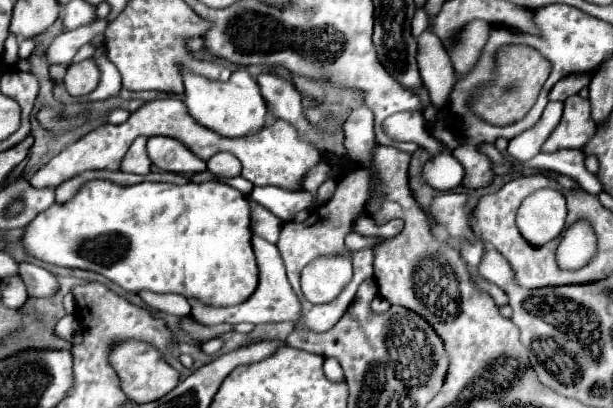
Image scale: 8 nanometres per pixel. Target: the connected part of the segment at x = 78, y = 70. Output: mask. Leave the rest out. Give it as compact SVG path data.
M92 59L72 63L63 79L67 93L75 99L89 95L100 79L100 72Z

